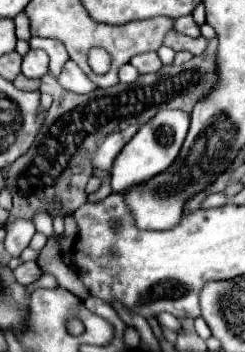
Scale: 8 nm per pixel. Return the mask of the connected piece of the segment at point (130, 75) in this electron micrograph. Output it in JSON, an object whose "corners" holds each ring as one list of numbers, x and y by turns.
{"corners":[[123,64,123,66,119,68,119,80,121,80,123,84,131,84,131,82,135,82,137,76,139,76,139,72,137,72,131,64]]}

